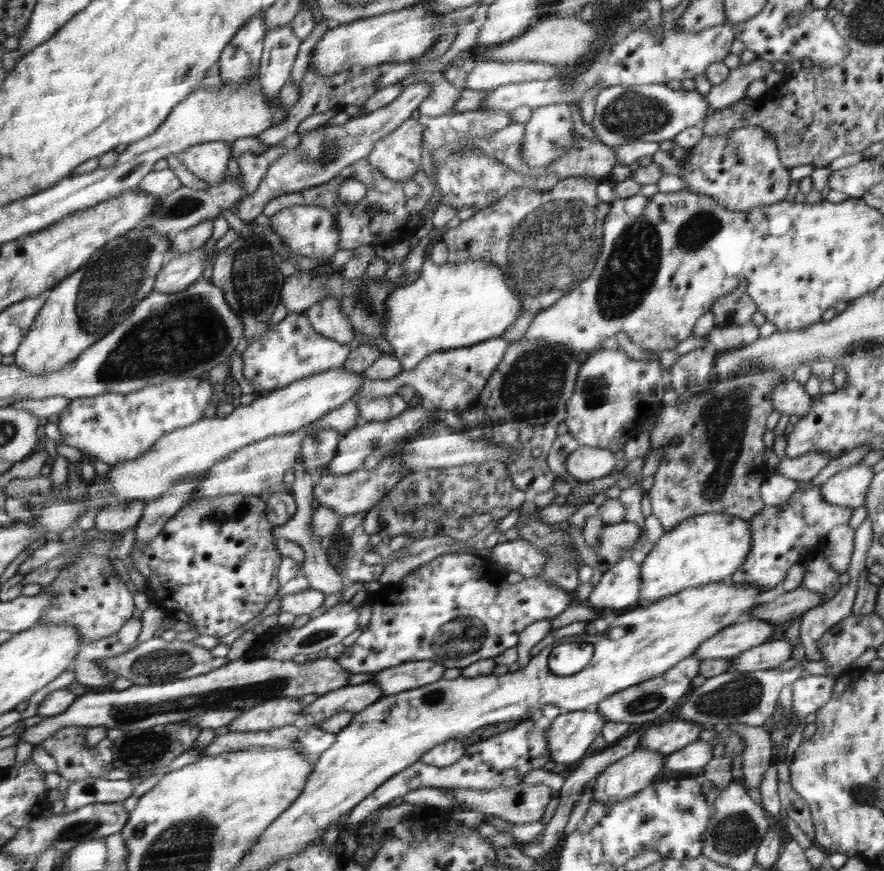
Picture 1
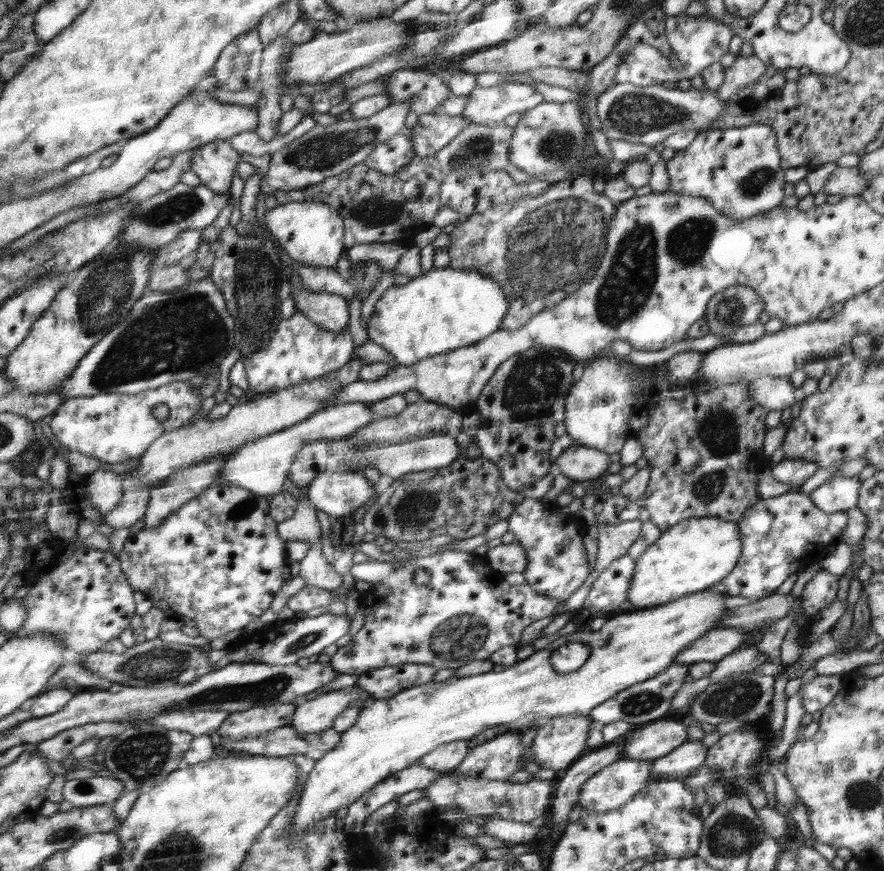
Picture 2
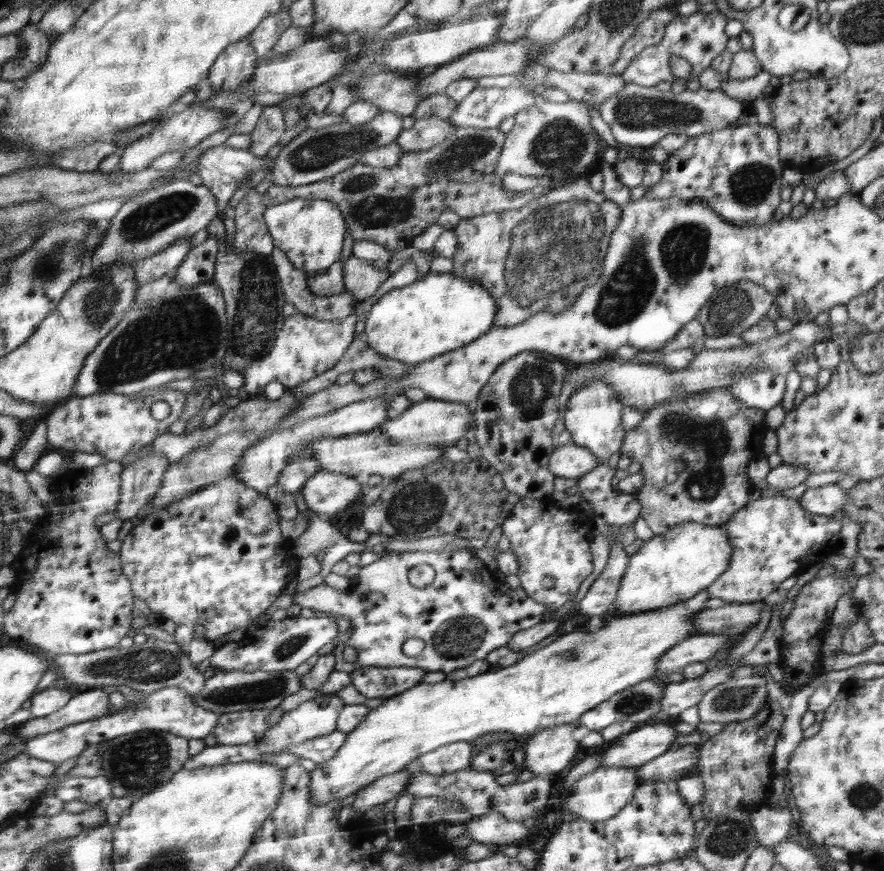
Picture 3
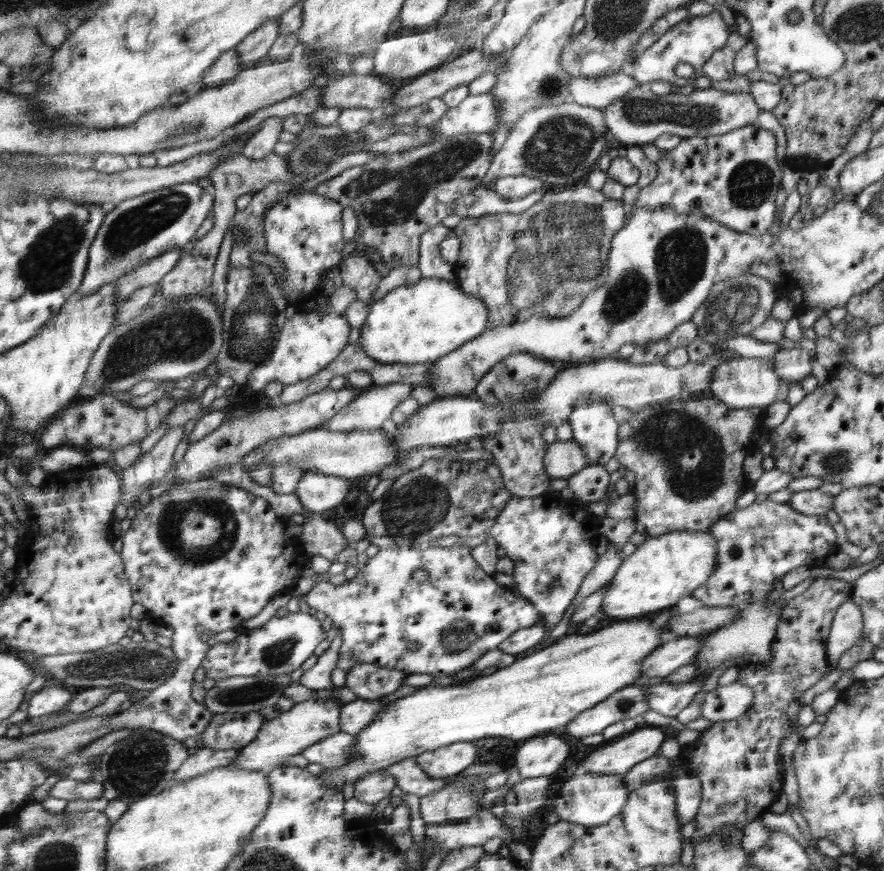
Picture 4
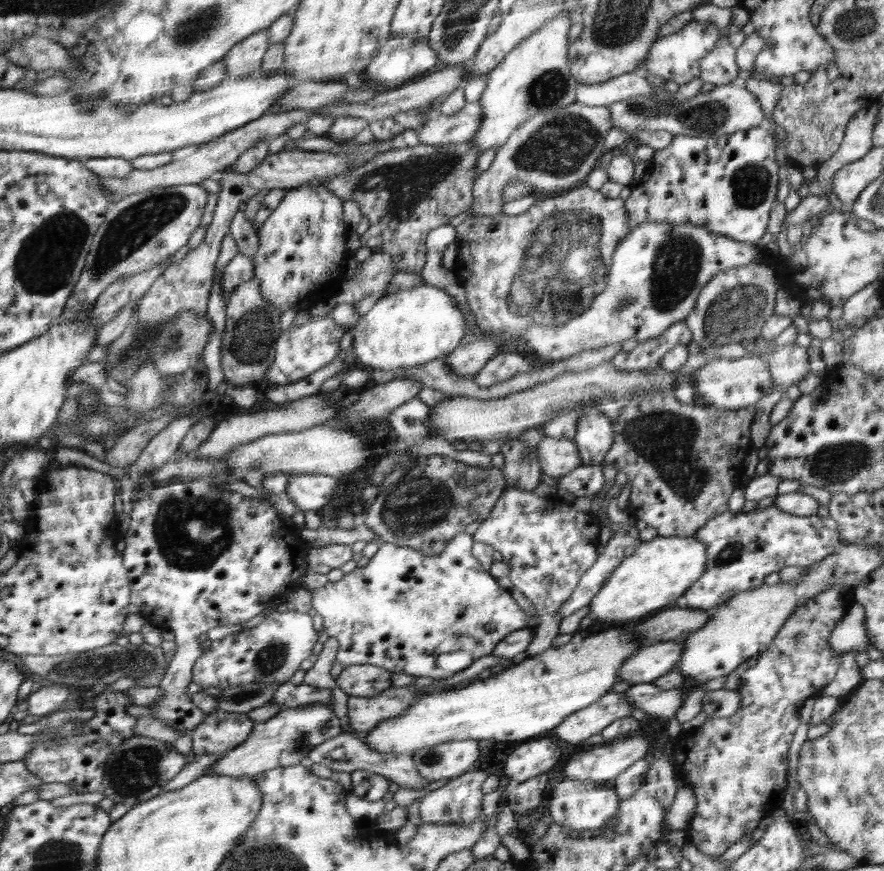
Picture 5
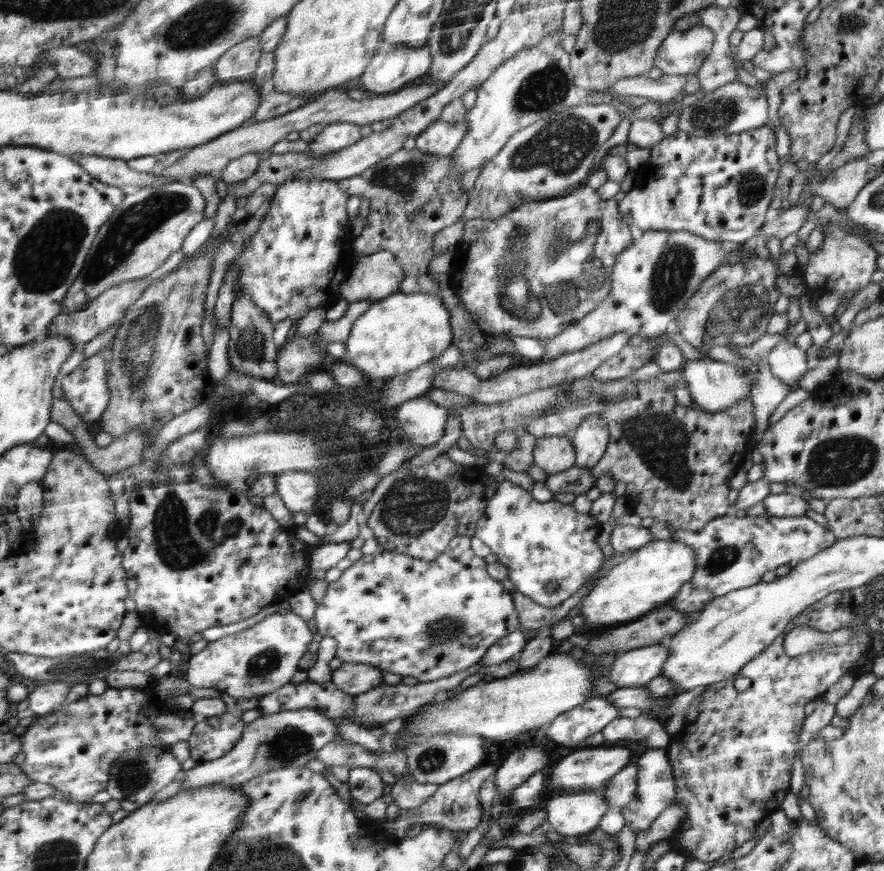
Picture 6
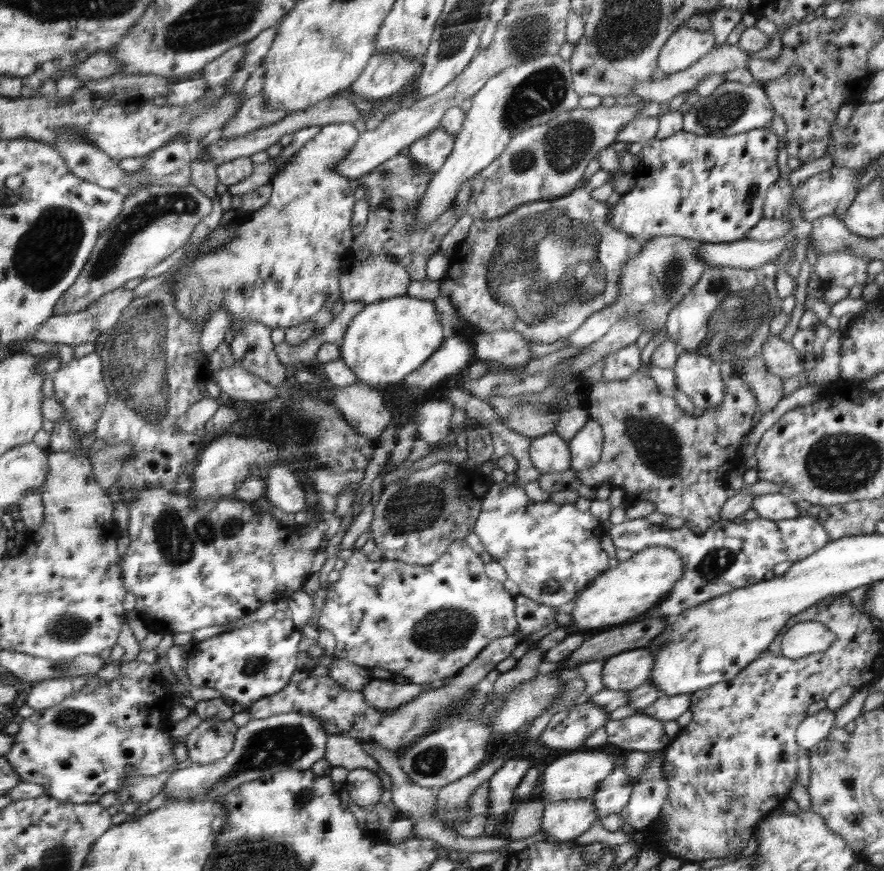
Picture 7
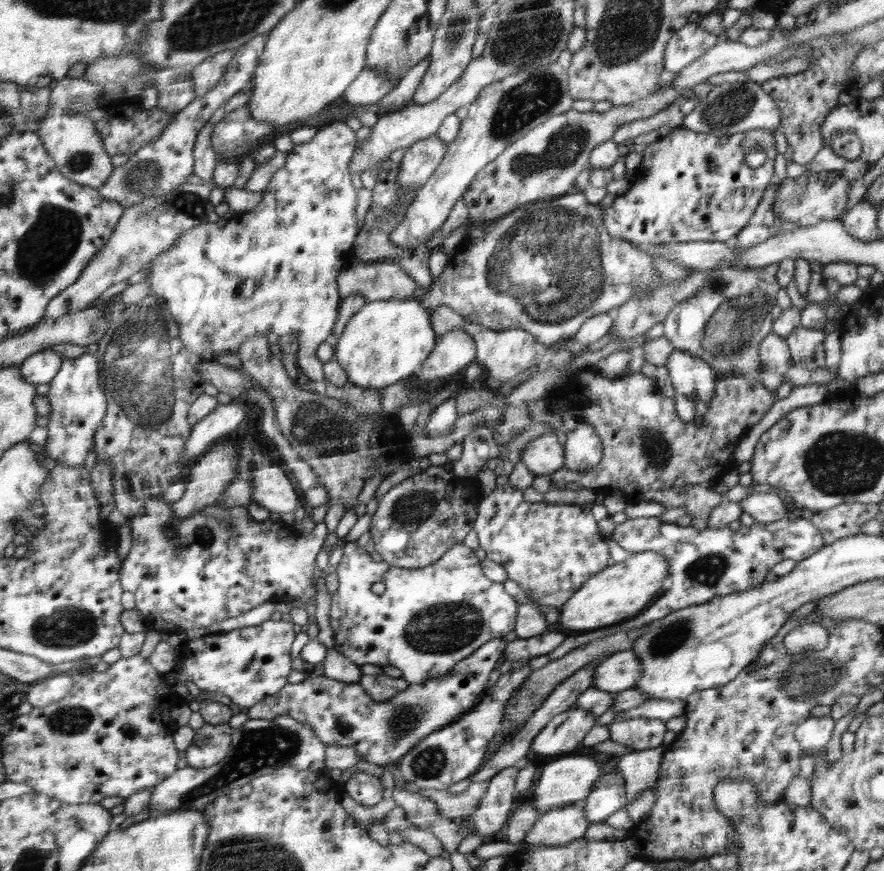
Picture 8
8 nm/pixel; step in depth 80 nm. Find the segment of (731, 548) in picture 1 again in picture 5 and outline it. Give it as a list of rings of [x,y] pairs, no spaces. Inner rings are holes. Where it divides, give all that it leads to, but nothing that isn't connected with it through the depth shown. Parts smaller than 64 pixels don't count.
[[[657,536],[650,541],[642,541],[637,547],[636,552],[628,558],[624,558],[621,565],[613,572],[605,586],[597,592],[597,596],[589,603],[589,613],[595,616],[595,620],[628,622],[634,618],[640,618],[644,614],[650,614],[658,608],[664,608],[666,604],[678,600],[684,595],[694,583],[707,570],[708,545],[702,540],[692,536]]]

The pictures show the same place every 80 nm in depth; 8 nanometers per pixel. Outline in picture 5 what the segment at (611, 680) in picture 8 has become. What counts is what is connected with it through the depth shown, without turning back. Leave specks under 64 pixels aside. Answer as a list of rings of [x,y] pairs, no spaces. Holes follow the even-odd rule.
[[[668,641],[647,645],[622,666],[621,681],[635,684],[652,682],[668,674],[677,665],[683,653],[681,641]]]

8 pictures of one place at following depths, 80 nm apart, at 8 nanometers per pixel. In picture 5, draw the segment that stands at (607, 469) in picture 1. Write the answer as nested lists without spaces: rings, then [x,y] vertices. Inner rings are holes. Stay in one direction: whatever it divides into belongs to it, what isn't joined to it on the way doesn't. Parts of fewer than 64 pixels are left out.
[[[546,437],[537,448],[541,468],[551,477],[560,478],[559,476],[583,465],[581,452],[573,439]]]

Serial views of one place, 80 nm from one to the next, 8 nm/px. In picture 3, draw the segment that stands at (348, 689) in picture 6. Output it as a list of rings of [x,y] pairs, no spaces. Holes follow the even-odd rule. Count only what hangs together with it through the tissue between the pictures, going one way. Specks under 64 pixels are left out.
[[[362,667],[350,678],[354,688],[369,699],[394,697],[420,683],[426,670],[402,667]]]

